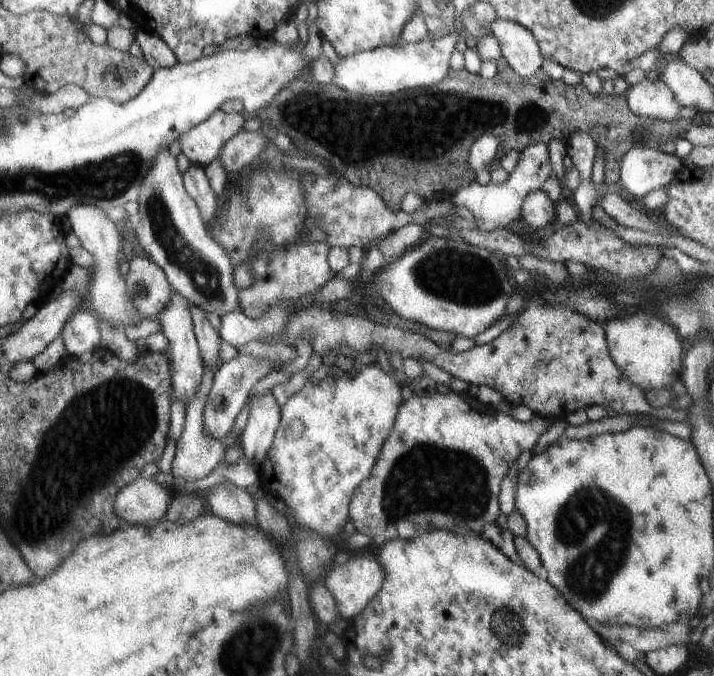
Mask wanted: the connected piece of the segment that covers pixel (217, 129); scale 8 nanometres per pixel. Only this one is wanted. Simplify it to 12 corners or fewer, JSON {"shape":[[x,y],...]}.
{"shape":[[222,108],[178,136],[191,164],[208,167],[244,131],[244,114]]}

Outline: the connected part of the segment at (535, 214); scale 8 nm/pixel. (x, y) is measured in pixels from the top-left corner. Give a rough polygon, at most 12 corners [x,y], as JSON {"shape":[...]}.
{"shape":[[530,190],[521,216],[532,230],[556,217],[556,202],[541,190]]}

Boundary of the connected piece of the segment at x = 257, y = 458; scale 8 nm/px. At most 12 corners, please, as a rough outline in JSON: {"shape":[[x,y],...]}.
{"shape":[[272,390],[249,402],[239,442],[243,457],[260,465],[280,427]]}

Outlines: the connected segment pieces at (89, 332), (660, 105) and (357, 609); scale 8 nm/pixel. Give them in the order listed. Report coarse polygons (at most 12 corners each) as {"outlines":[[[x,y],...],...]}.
{"outlines":[[[81,308],[64,324],[66,356],[101,348],[98,318]],[[645,78],[624,97],[640,117],[678,121],[681,106],[665,82]],[[359,554],[322,583],[350,622],[384,584],[382,564]]]}

